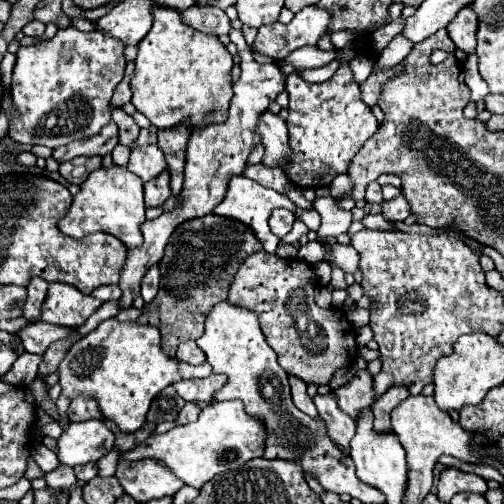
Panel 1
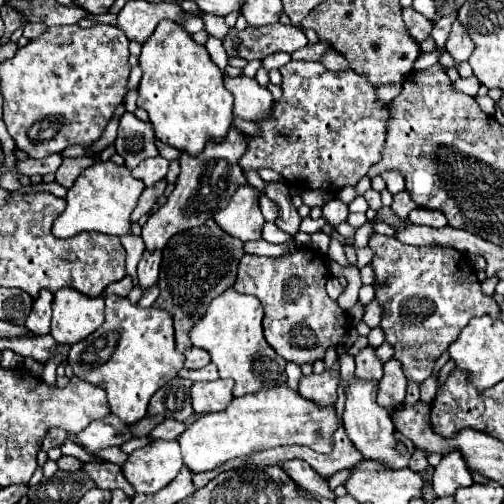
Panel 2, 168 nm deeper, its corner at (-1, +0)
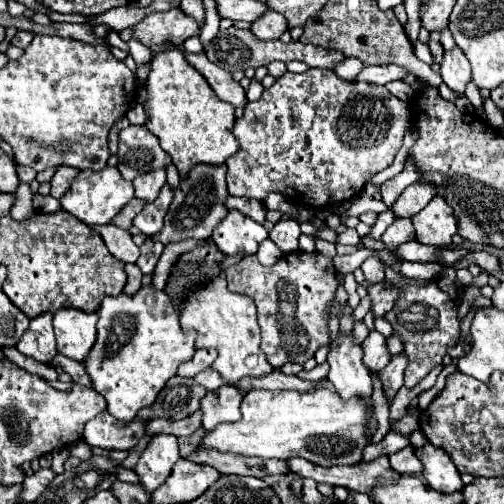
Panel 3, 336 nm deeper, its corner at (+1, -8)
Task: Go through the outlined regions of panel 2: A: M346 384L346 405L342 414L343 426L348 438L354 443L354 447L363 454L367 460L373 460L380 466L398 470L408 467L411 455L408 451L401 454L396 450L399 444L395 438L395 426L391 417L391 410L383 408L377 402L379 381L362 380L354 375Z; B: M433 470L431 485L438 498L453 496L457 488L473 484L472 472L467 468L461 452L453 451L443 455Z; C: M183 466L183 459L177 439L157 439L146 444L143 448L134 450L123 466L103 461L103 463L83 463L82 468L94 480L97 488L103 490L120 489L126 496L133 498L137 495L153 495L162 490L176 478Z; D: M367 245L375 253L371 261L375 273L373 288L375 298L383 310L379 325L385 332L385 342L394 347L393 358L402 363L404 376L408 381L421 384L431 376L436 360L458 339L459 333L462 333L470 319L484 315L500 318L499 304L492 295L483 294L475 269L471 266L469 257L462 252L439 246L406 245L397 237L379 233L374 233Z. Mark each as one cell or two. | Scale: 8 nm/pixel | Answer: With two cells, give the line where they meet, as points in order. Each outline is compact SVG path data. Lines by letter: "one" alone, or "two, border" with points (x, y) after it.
A: one
B: one
C: two, border (121, 467), (124, 479), (136, 493)
D: one

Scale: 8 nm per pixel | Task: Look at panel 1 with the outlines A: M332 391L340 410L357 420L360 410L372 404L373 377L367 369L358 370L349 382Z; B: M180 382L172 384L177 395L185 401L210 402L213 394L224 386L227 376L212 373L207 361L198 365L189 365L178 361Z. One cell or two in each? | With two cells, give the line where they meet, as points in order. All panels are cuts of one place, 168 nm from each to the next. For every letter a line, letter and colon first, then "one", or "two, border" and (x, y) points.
A: one
B: two, border (212, 373), (204, 377), (182, 379)

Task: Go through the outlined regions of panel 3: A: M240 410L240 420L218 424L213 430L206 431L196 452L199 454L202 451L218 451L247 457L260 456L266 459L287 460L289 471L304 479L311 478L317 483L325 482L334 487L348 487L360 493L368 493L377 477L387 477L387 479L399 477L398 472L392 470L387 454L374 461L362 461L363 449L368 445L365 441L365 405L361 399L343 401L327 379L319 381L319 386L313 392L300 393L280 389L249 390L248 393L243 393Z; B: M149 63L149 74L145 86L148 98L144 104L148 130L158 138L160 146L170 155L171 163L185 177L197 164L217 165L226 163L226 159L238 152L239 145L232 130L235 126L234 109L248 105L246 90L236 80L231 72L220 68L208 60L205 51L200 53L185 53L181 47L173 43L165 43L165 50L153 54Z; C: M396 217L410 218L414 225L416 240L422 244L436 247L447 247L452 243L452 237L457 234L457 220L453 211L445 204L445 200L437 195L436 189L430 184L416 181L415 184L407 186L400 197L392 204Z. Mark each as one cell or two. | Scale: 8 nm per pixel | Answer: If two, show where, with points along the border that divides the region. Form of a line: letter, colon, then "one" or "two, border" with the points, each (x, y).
A: two, border (287, 460), (299, 456), (323, 466), (352, 464), (361, 461)
B: two, border (185, 53), (185, 59), (203, 77), (211, 89), (223, 101), (235, 108)
C: two, border (436, 194), (423, 207), (410, 218)

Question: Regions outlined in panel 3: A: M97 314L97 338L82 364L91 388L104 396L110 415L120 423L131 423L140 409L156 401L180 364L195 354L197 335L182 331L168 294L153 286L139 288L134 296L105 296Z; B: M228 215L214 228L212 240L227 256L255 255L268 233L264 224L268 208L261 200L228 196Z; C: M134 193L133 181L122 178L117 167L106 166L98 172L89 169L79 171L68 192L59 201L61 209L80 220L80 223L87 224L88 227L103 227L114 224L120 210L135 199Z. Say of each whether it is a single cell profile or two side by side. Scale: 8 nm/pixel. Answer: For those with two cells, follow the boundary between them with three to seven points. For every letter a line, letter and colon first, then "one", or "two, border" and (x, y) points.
A: one
B: two, border (228, 210), (235, 208), (261, 224)
C: one

